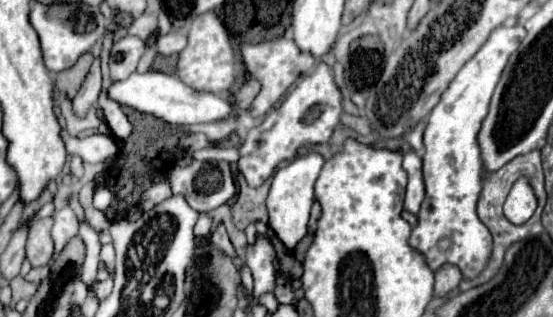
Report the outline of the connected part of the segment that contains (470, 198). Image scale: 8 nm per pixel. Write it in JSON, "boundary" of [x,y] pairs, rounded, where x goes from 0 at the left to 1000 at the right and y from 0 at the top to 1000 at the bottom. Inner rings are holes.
{"boundary":[[[919,66],[897,85],[868,161],[828,224],[814,274],[803,287],[796,325],[781,344],[770,382],[767,420],[767,577],[770,628],[756,672],[756,710],[745,729],[741,773],[770,804],[778,849],[792,849],[803,830],[828,836],[835,868],[854,880],[882,830],[890,798],[890,741],[861,678],[861,640],[872,596],[872,502],[861,426],[868,388],[882,363],[882,325],[904,237],[940,129],[951,117],[951,91],[937,66]],[[807,754],[807,773],[796,767]]]}

